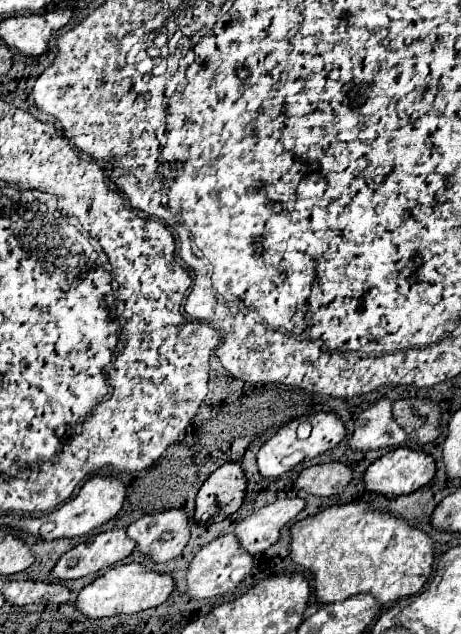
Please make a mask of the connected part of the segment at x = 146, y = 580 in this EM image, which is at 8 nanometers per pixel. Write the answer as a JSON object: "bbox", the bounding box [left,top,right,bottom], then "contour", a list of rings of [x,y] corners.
{"bbox":[77,562,175,618],"contour":[[[131,562],[131,564],[123,564],[107,570],[95,582],[85,586],[77,596],[77,608],[89,618],[135,614],[163,604],[173,590],[175,590],[175,580],[171,578],[171,574],[161,574],[139,562]]]}

